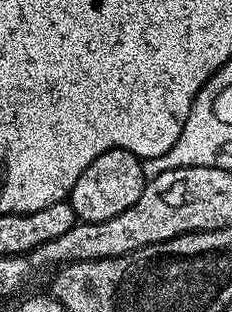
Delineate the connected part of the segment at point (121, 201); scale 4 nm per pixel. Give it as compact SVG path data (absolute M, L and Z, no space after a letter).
M108 149L99 155L99 159L90 163L79 179L75 179L75 187L67 200L78 222L99 223L103 219L115 219L115 215L127 211L127 207L131 207L131 203L143 195L146 180L142 158L126 149Z

